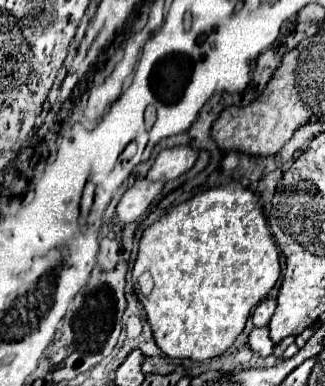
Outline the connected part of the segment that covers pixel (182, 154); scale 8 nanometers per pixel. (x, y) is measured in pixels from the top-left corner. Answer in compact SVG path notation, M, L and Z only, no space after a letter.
M176 146L162 150L158 158L154 160L150 172L146 174L146 180L150 182L172 182L184 172L188 172L198 158L198 152L186 146Z

